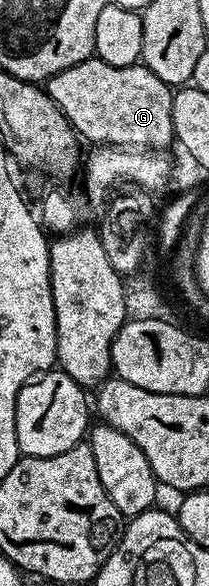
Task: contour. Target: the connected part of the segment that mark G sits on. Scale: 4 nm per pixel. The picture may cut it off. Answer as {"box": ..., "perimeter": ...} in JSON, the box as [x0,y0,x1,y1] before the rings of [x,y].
{"box":[44,56,175,152],"perimeter":[[[91,56],[80,64],[68,68],[59,74],[46,79],[44,89],[64,112],[66,119],[74,126],[74,131],[90,144],[105,144],[123,148],[149,148],[159,152],[165,151],[169,142],[175,141],[174,125],[172,124],[172,100],[174,95],[160,76],[156,76],[145,64],[133,66],[113,66],[104,59]]]}

